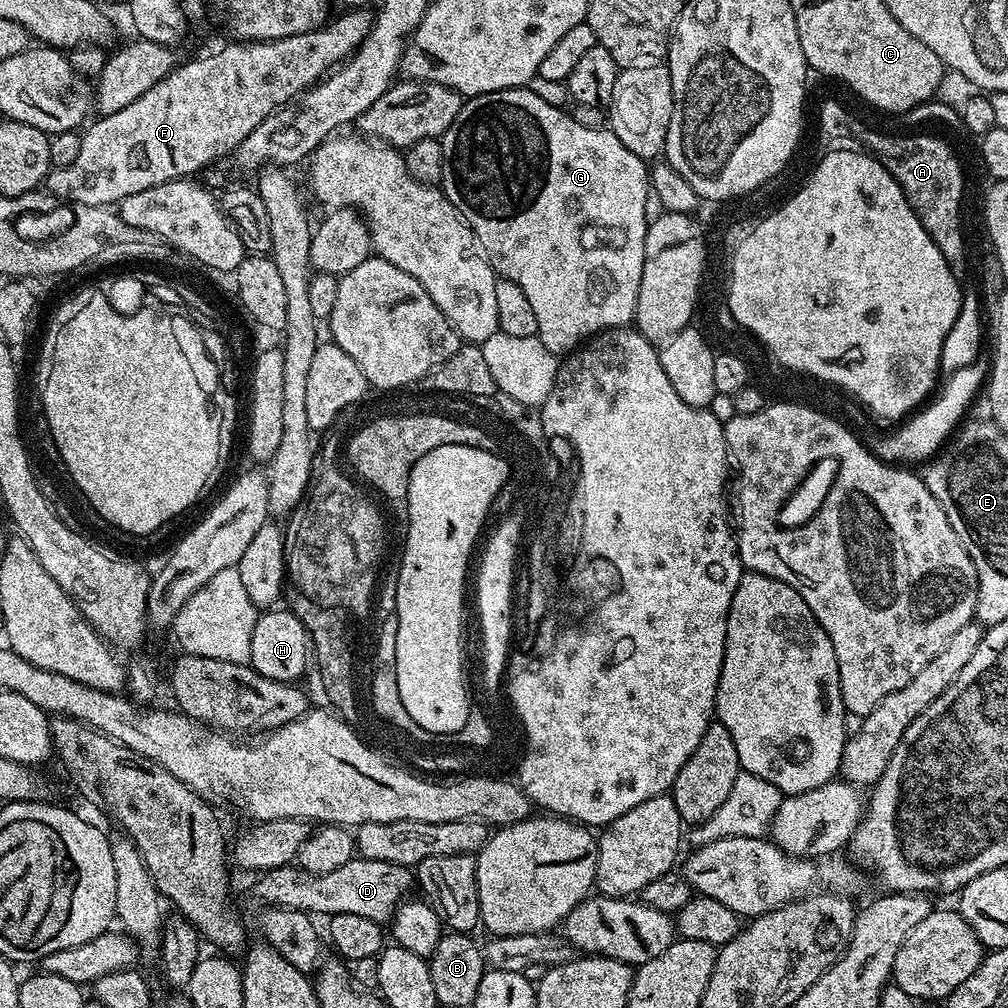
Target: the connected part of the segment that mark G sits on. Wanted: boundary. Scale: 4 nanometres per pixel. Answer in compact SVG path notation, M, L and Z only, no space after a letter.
M531 87L523 88L507 88L506 90L498 90L497 92L487 92L481 96L473 96L465 99L460 105L460 113L458 118L454 118L454 122L445 130L440 145L442 146L442 154L444 155L444 178L442 181L442 191L448 201L463 214L464 220L470 227L472 233L476 235L476 243L480 245L492 269L496 272L497 277L514 282L518 286L522 286L522 290L526 293L526 299L529 300L530 306L534 309L534 315L538 318L538 330L536 335L540 337L542 346L546 346L546 350L557 354L567 354L573 350L579 349L589 338L603 334L607 328L623 328L631 325L636 319L636 303L638 302L638 286L642 282L642 266L644 265L644 243L646 242L646 234L648 233L649 220L646 218L646 194L650 190L650 168L645 161L640 160L637 154L632 154L630 150L622 144L616 137L614 131L607 128L591 128L588 124L583 124L580 120L575 120L572 116L567 116L560 108L555 108L550 101L544 96L539 96L536 92L531 92Z

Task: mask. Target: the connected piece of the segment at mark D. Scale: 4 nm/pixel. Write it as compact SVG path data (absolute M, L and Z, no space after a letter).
M354 858L338 870L330 870L330 874L310 874L298 866L284 864L280 868L269 868L259 879L252 892L261 900L261 905L293 908L323 918L362 914L362 918L370 918L381 926L391 921L409 895L407 892L414 888L414 872L409 865L363 858Z

